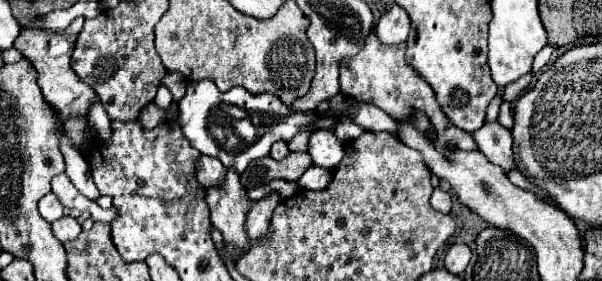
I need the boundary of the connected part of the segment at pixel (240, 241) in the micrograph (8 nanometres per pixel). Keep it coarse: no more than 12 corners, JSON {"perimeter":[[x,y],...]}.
{"perimeter":[[230,169],[208,189],[210,221],[226,243],[248,251],[244,221],[254,201]]}

